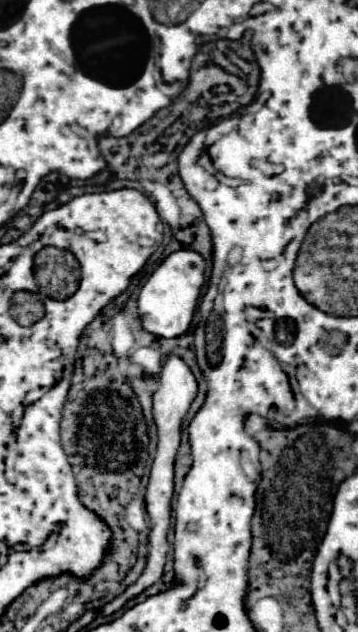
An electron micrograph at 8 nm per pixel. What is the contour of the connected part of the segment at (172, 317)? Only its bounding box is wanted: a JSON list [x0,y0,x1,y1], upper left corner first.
[138,249,206,339]

